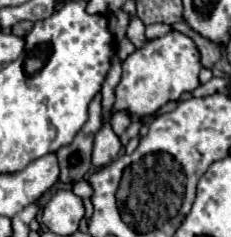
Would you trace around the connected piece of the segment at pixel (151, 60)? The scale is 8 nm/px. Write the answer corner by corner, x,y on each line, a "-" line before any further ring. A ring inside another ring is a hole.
170,31
164,37
148,41
144,49
136,49
122,63
122,79
116,87
116,103
114,111
128,109
132,115
144,117
158,111
166,101
178,99
182,93
194,91
198,83
200,71
200,55
194,41
180,31

